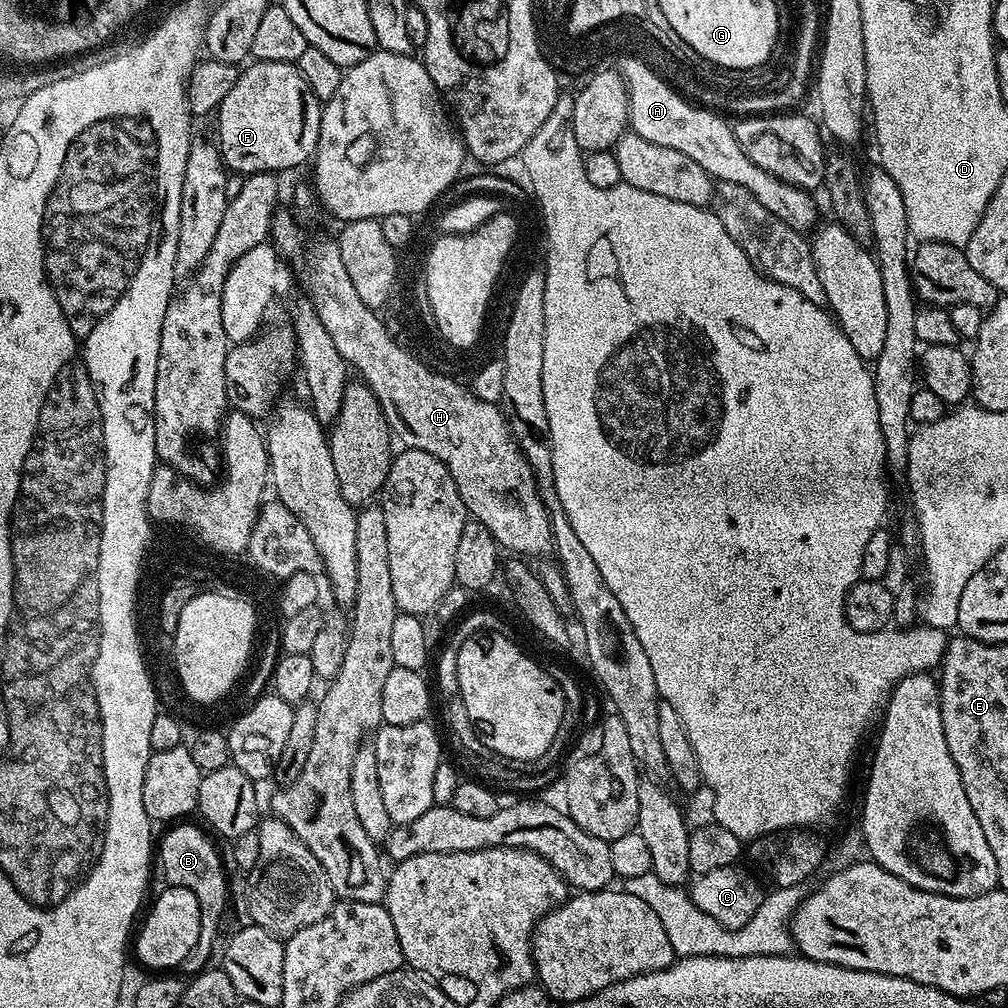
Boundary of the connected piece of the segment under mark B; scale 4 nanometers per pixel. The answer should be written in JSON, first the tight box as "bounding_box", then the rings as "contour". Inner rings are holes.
{"bounding_box":[158,822,229,978],"contour":[[[180,822],[172,828],[164,837],[158,840],[158,864],[160,860],[160,872],[164,875],[164,884],[173,888],[185,888],[198,898],[198,910],[200,911],[200,933],[194,950],[179,966],[179,971],[185,977],[191,978],[207,969],[216,948],[216,935],[220,932],[220,919],[224,916],[224,907],[228,904],[229,877],[224,871],[224,864],[220,859],[217,845],[208,841],[209,833],[203,827],[195,828],[192,822]]]}

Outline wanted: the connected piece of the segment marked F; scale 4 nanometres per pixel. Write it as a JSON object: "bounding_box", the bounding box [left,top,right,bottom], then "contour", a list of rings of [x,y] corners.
{"bounding_box":[218,60,322,174],"contour":[[[269,60],[249,63],[218,109],[218,143],[227,167],[233,173],[280,174],[283,168],[309,163],[320,137],[321,111],[322,101],[310,90],[296,64]]]}

